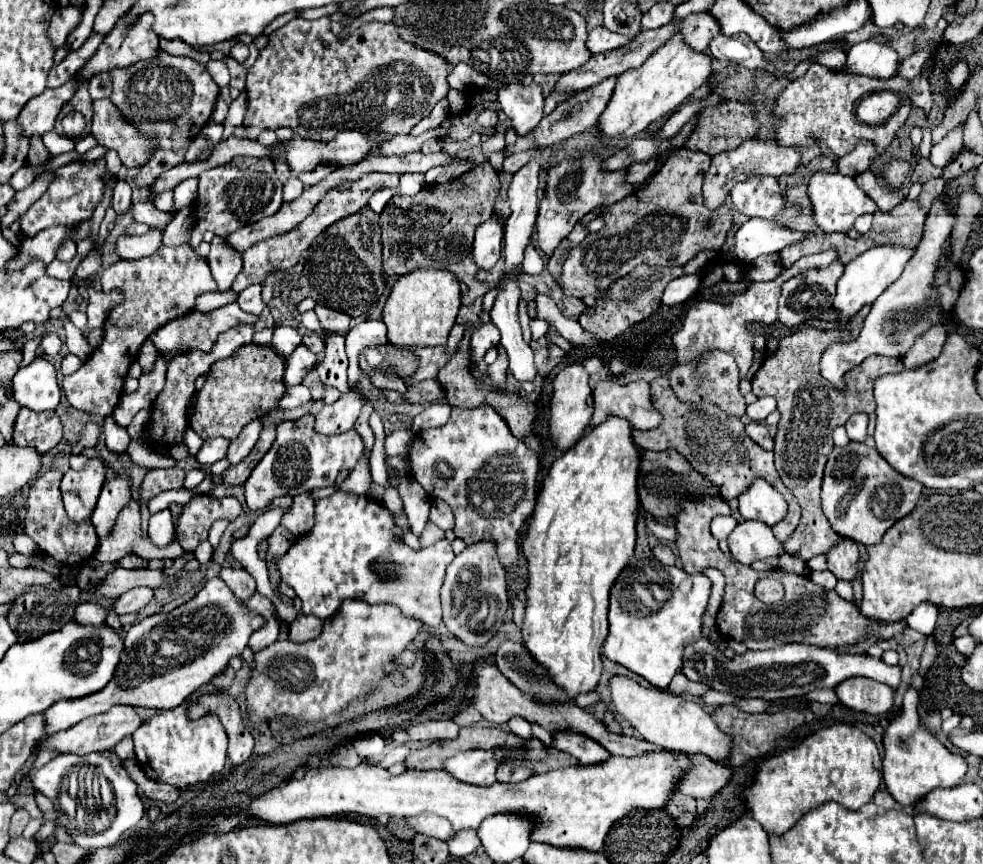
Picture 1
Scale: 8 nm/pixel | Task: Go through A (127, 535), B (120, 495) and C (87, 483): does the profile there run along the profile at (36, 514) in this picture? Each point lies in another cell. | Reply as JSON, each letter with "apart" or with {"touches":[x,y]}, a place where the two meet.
{"A":{"touches":[97,545]},"B":{"touches":[94,528]},"C":{"touches":[64,507]}}

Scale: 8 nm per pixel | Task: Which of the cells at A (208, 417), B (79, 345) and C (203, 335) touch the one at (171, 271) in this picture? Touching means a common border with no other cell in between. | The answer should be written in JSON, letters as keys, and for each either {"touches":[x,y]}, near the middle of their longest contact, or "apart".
{"A":"apart","B":{"touches":[89,356]},"C":{"touches":[170,321]}}

